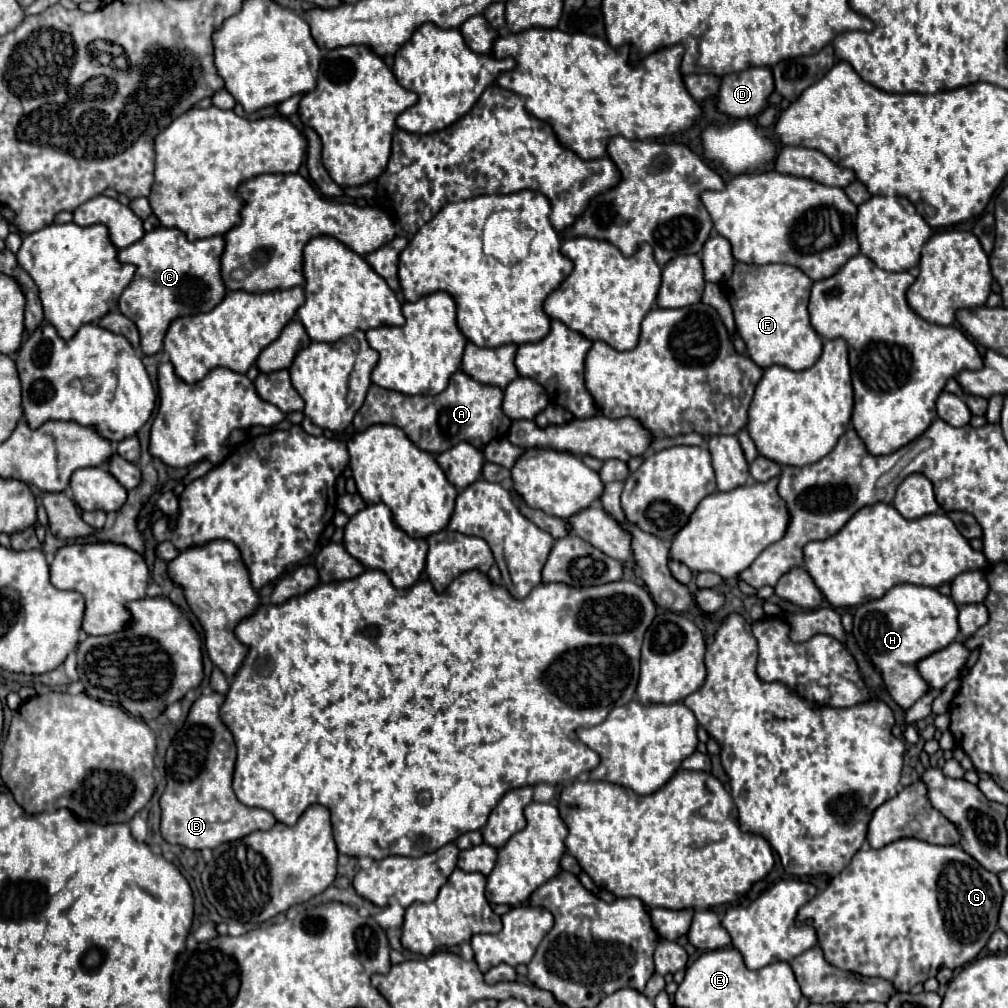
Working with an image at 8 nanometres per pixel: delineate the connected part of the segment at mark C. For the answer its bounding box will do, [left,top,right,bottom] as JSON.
[118,227,226,355]

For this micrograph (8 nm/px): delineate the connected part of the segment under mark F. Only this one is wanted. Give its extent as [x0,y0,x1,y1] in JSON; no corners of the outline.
[722,263,822,371]

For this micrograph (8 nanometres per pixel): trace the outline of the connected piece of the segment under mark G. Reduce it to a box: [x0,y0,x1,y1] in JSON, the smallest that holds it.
[796,839,1002,991]

